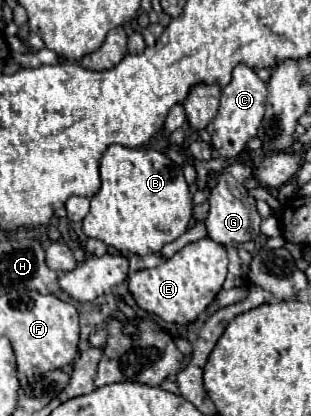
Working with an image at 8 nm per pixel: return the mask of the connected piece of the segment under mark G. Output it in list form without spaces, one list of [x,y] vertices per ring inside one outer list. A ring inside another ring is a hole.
[[[231,163],[227,169],[223,169],[215,181],[215,185],[211,187],[211,197],[209,197],[209,213],[205,219],[205,227],[207,227],[207,235],[209,239],[213,239],[219,245],[229,245],[229,243],[245,243],[251,241],[259,235],[259,225],[261,225],[261,217],[253,205],[253,197],[247,193],[245,187],[245,179],[249,179],[253,175],[253,169],[241,163]],[[223,173],[231,173],[239,185],[241,185],[241,195],[243,199],[237,199],[231,195],[231,191],[227,189],[227,183],[223,179]]]

